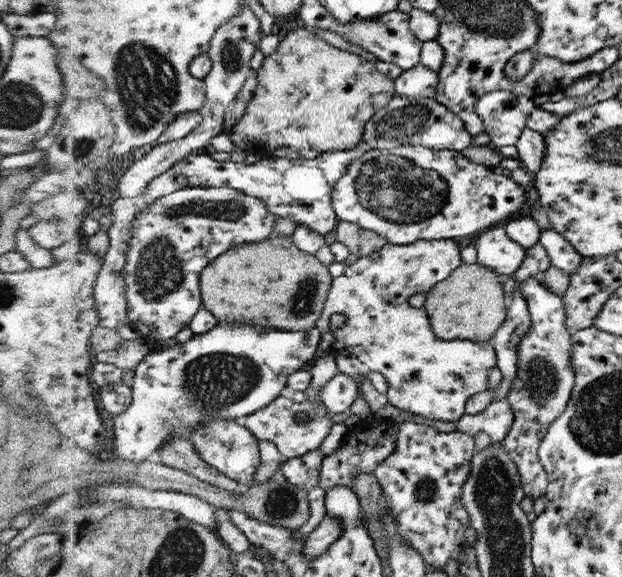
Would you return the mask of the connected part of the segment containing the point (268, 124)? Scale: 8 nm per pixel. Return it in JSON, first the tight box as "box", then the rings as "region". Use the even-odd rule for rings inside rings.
{"box":[227,26,394,154],"region":[[[305,26],[301,29],[289,32],[280,44],[278,51],[265,58],[263,65],[258,70],[258,79],[260,87],[256,95],[254,95],[254,99],[250,102],[246,115],[235,125],[232,131],[228,131],[227,134],[237,146],[247,146],[247,148],[253,149],[260,154],[271,153],[275,149],[284,147],[284,145],[296,148],[300,151],[314,150],[316,153],[332,150],[346,151],[352,149],[362,141],[362,138],[364,138],[366,123],[369,123],[370,119],[374,118],[377,111],[388,105],[388,101],[394,97],[394,81],[388,79],[386,75],[382,75],[380,71],[376,71],[372,62],[366,63],[366,61],[362,61],[362,58],[359,55],[340,50],[339,48],[328,44],[325,40],[322,40],[322,38],[314,34],[314,30]]]}

